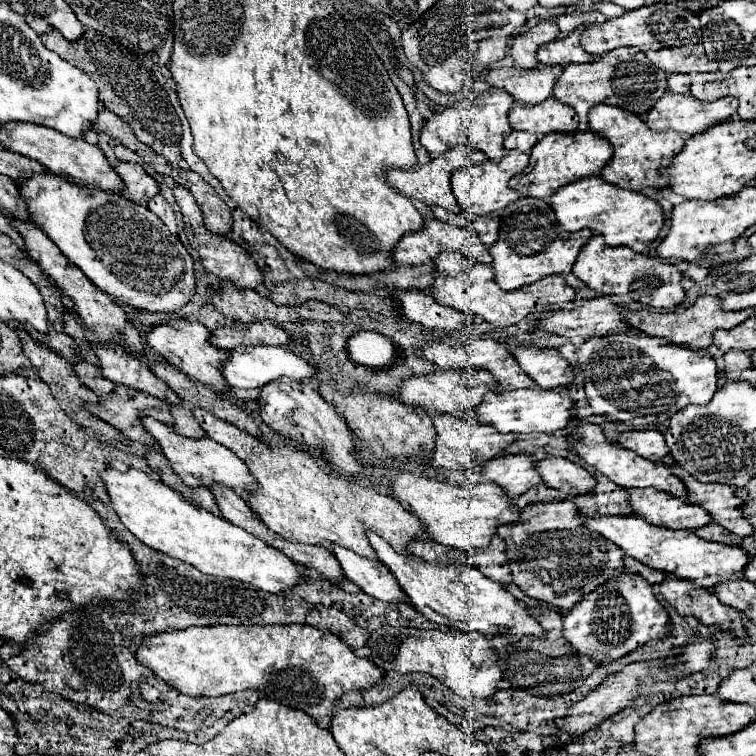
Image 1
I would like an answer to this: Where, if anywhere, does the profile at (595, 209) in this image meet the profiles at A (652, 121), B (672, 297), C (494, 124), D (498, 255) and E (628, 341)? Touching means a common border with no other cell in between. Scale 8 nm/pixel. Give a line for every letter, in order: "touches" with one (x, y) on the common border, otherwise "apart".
A: apart
B: touches (618, 246)
C: apart
D: touches (563, 226)
E: apart

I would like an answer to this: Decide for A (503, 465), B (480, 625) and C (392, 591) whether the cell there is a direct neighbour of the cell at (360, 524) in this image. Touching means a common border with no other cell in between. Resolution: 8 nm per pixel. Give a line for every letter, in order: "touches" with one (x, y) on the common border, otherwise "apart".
A: apart
B: touches (386, 542)
C: touches (354, 552)

